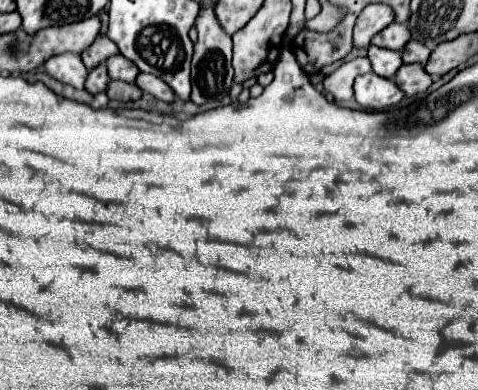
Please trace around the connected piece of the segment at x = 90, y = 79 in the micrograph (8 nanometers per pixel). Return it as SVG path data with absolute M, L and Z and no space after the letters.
M99 64L97 68L93 68L85 80L85 90L91 92L91 94L97 94L97 92L103 92L107 88L107 82L109 82L109 76L107 76L107 68L105 64Z

